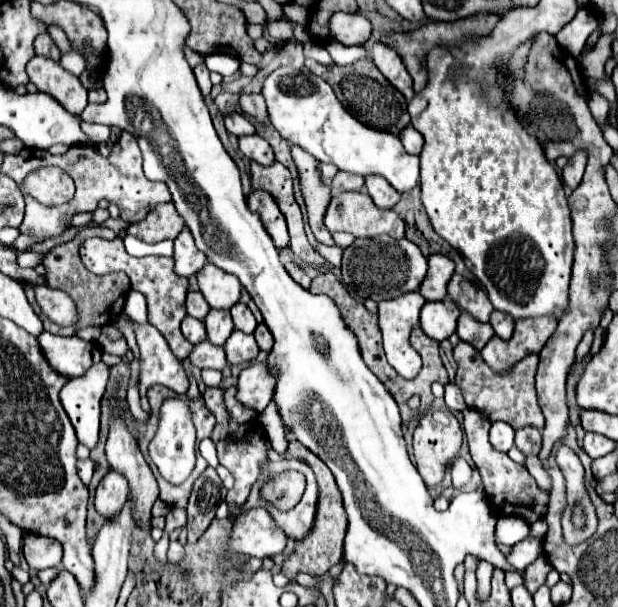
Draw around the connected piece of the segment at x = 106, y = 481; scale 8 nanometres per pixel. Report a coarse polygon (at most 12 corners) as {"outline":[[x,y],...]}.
{"outline":[[109,470],[97,488],[95,510],[115,518],[127,502],[129,486]]}

